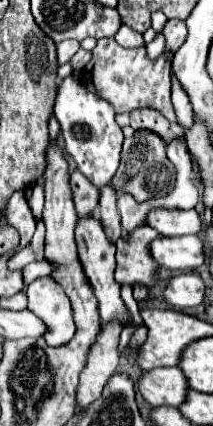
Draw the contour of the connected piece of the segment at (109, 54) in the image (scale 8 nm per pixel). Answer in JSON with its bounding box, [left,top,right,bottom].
[88,20,186,122]

